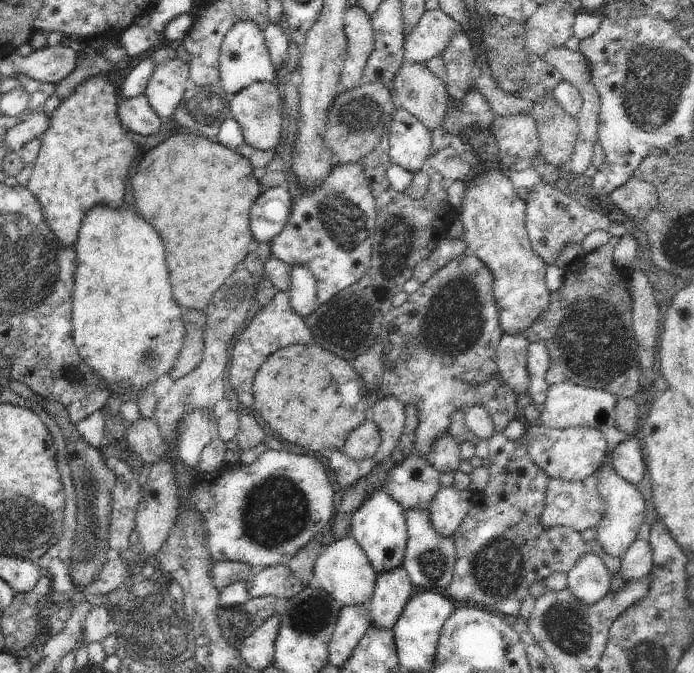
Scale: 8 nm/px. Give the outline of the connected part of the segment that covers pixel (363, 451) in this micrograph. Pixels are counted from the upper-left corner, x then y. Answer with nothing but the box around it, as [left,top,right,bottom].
[342,417,380,460]

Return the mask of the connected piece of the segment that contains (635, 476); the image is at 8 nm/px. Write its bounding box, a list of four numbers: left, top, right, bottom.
[612,437,647,486]

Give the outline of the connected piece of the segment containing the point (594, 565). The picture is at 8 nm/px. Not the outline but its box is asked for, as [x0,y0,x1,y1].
[567,553,611,605]

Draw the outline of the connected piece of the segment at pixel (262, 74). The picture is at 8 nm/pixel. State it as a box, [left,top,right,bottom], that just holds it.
[219,20,277,96]

